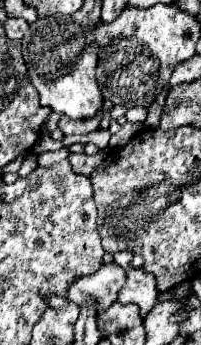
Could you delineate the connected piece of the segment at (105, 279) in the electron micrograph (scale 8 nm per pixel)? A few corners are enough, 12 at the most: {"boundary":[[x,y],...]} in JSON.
{"boundary":[[105,264],[87,278],[77,278],[65,294],[83,306],[97,298],[107,310],[125,284],[125,270]]}

